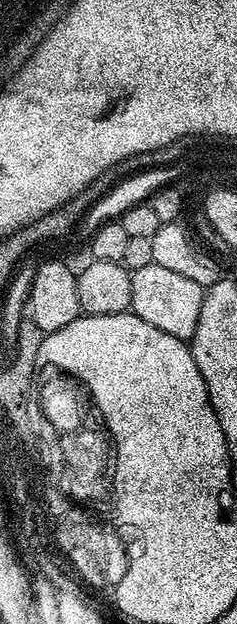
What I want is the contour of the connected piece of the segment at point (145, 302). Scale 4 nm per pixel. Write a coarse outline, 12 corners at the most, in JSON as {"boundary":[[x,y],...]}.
{"boundary":[[151,264],[132,270],[131,309],[189,343],[205,289]]}

